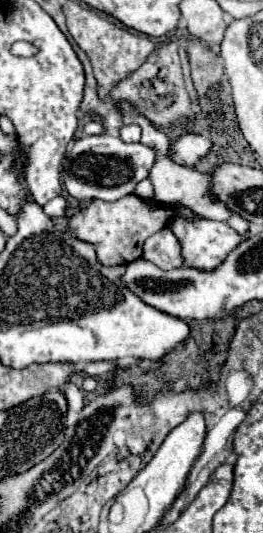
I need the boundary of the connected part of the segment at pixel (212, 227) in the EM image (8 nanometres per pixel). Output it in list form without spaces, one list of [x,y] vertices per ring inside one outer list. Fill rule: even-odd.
[[[173,215],[169,219],[171,223],[171,231],[175,233],[175,237],[181,243],[181,255],[183,255],[183,263],[185,267],[195,267],[201,271],[213,271],[215,267],[219,267],[219,263],[223,263],[223,259],[243,241],[247,239],[245,235],[239,235],[235,229],[231,229],[225,223],[219,221],[205,221],[205,219],[185,219],[181,215]]]

